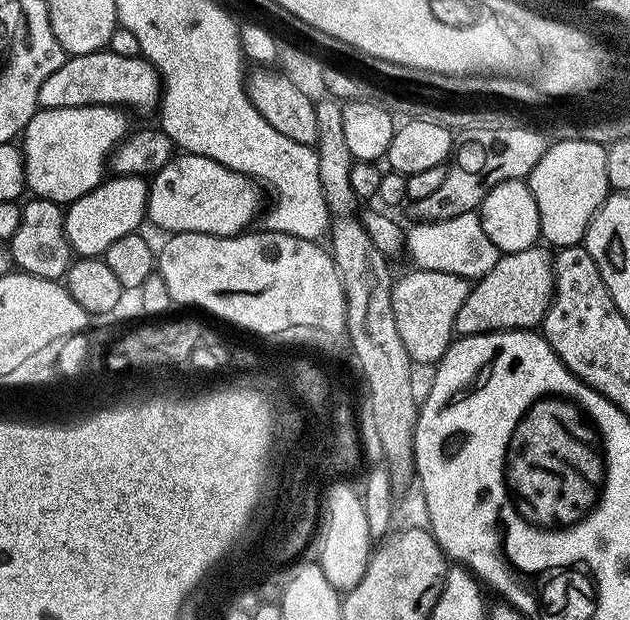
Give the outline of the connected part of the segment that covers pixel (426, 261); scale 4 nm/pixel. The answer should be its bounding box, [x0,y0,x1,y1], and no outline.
[405,212,500,281]

